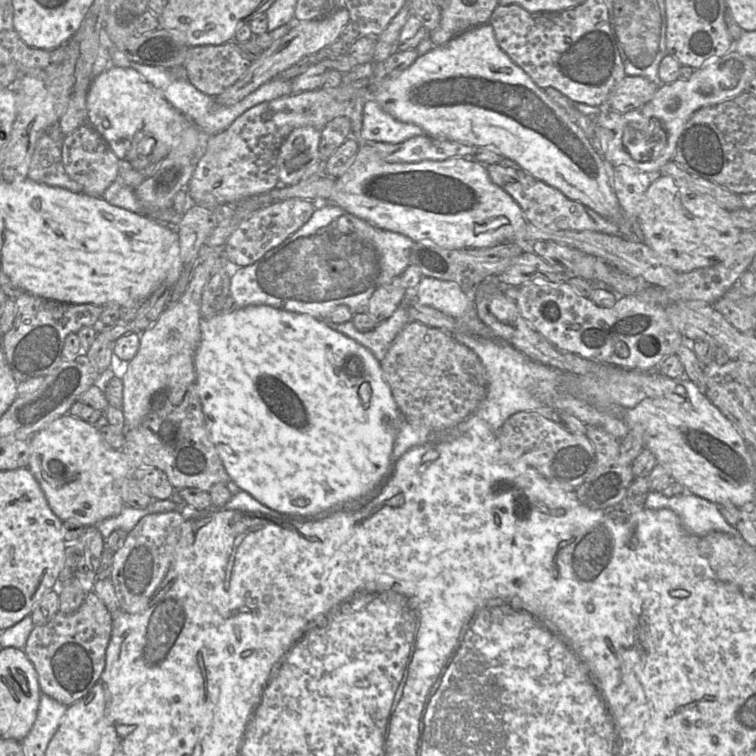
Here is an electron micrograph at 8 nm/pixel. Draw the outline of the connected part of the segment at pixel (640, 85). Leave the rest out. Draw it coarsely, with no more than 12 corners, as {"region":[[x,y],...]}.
{"region":[[626,75],[605,107],[620,113],[650,101],[658,88],[645,77]]}

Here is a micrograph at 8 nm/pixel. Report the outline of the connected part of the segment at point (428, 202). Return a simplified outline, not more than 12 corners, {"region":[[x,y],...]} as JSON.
{"region":[[365,144],[333,203],[446,249],[512,242],[518,203],[473,159]]}

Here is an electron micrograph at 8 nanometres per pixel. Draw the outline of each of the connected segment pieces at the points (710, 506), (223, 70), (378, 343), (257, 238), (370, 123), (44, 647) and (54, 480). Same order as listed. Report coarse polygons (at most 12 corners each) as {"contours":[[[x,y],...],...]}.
{"contours":[[[650,491],[645,508],[674,511],[697,537],[711,532],[740,537],[719,505],[691,493]],[[234,40],[189,47],[183,68],[216,96],[249,69]],[[417,288],[407,289],[397,310],[370,332],[352,320],[329,326],[369,349],[381,362],[410,322]],[[313,201],[274,202],[224,244],[238,267],[255,263],[308,222]],[[373,98],[364,104],[364,141],[397,144],[423,133]],[[94,591],[35,626],[24,652],[66,706],[105,669],[113,615]],[[62,415],[29,470],[62,521],[121,513],[133,469],[98,427]]]}

